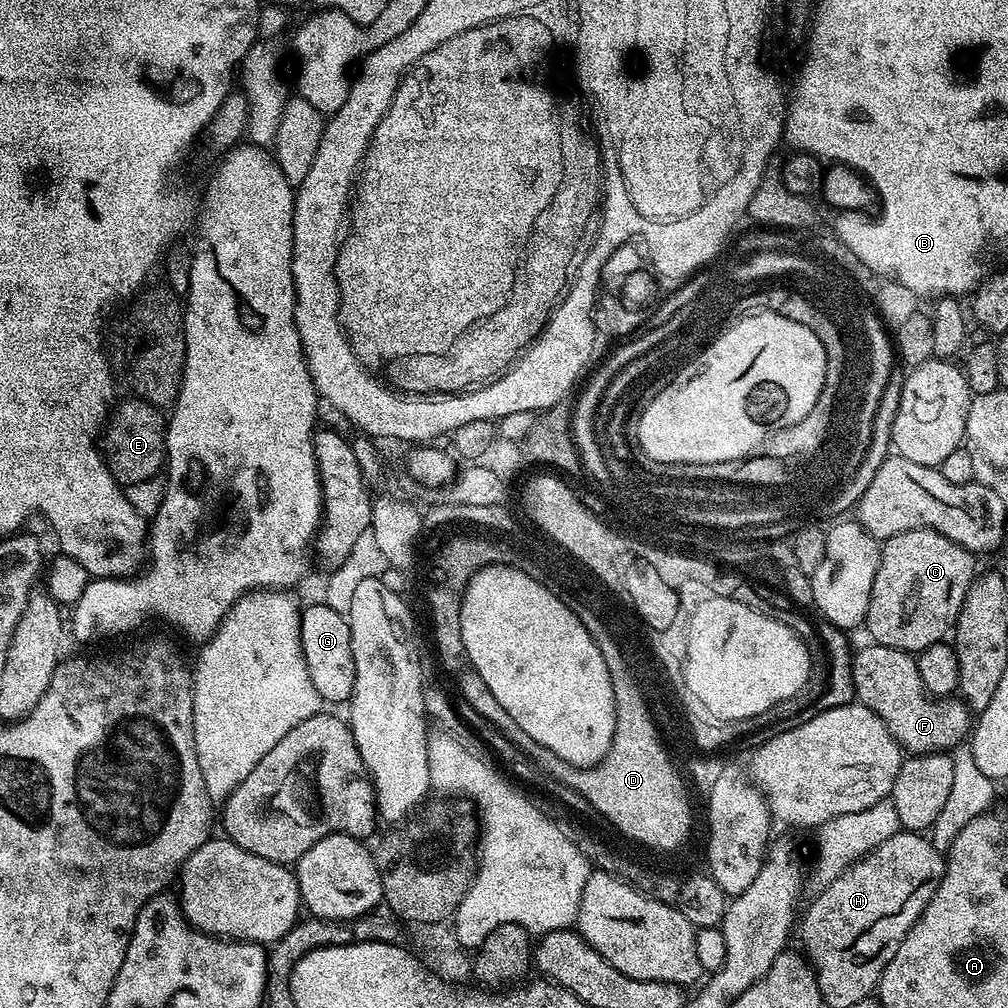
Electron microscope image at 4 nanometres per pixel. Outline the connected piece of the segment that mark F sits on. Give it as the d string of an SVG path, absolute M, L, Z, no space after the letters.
M868 642L861 652L859 649L853 655L852 673L856 700L874 710L874 714L886 722L890 734L905 753L948 752L956 745L965 743L970 732L968 707L959 698L929 696L922 686L913 653Z

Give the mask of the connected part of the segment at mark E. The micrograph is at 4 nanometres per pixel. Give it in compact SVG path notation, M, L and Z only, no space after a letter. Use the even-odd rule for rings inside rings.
M131 399L117 403L102 433L102 451L108 469L111 476L124 488L155 479L161 473L167 459L166 418L163 411L142 399Z

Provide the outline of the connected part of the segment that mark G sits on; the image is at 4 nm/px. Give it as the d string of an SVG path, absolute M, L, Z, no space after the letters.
M323 602L312 604L309 608L307 605L300 613L300 645L306 670L310 670L310 682L314 682L314 690L318 690L321 701L325 705L343 705L351 701L356 671L352 665L352 639L348 617L338 614Z

